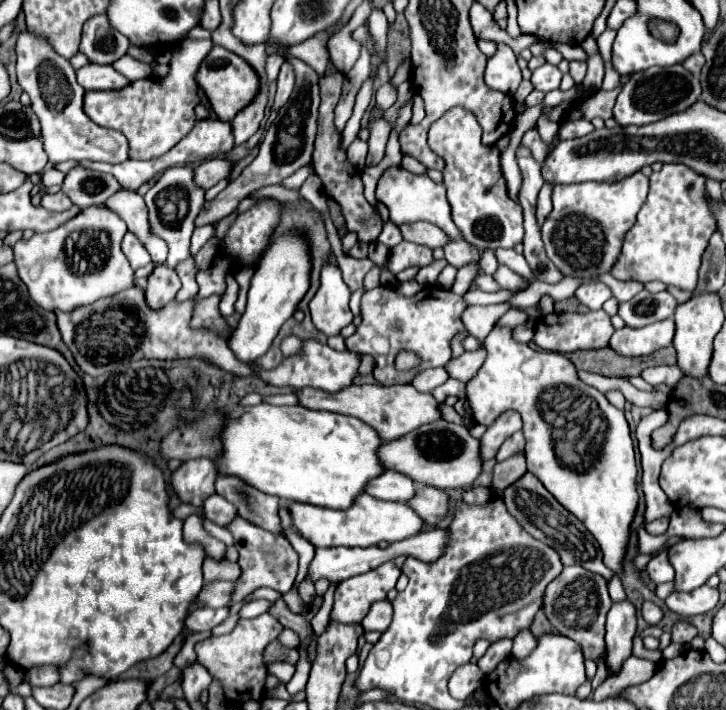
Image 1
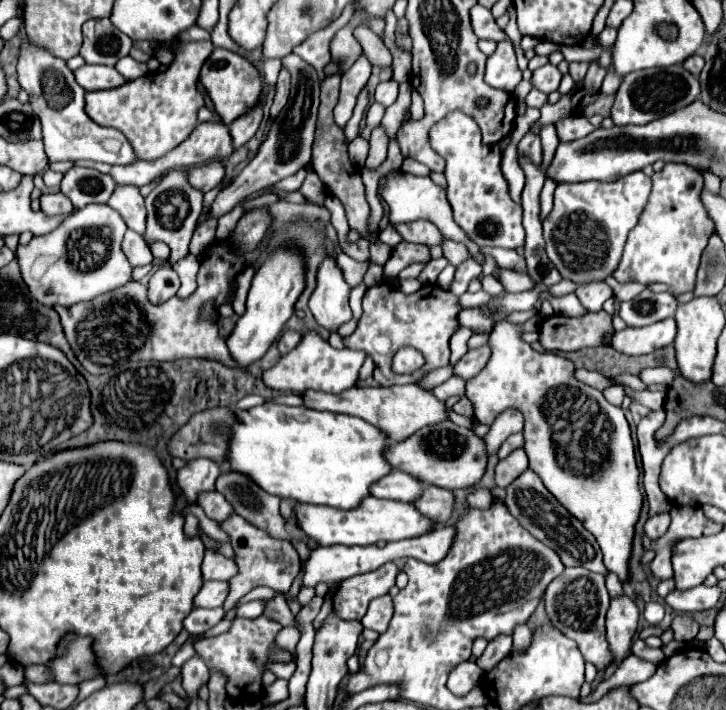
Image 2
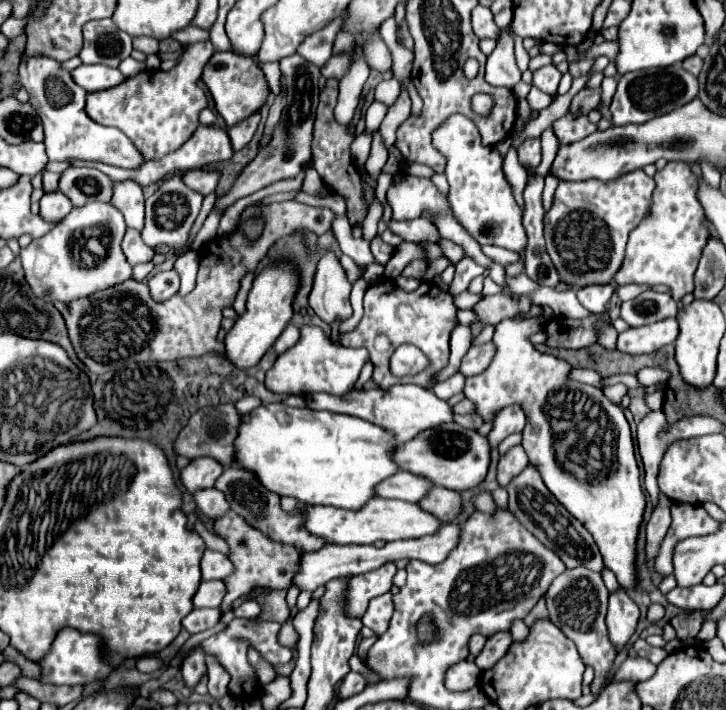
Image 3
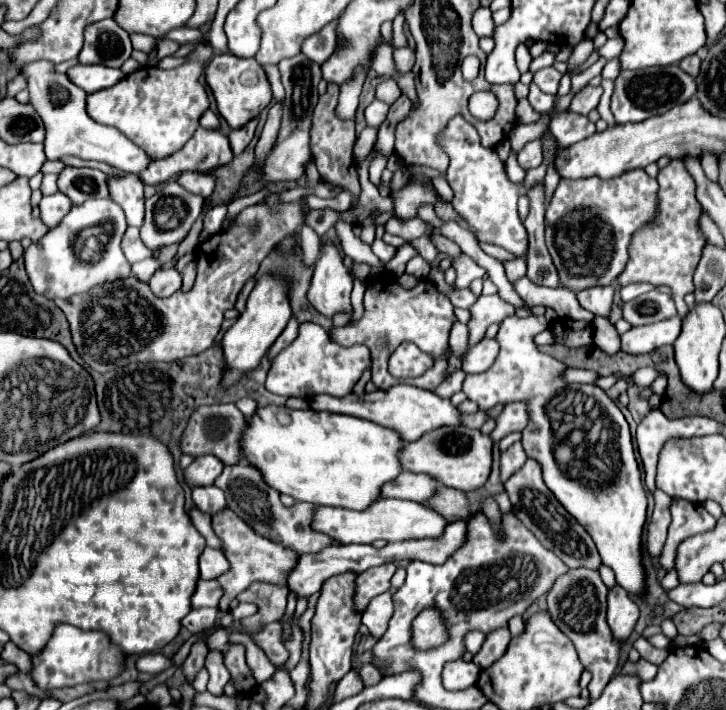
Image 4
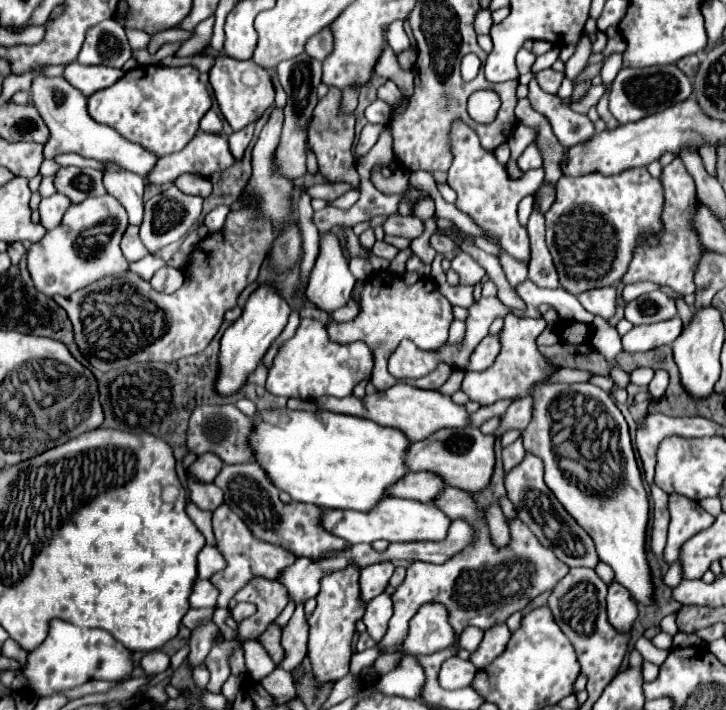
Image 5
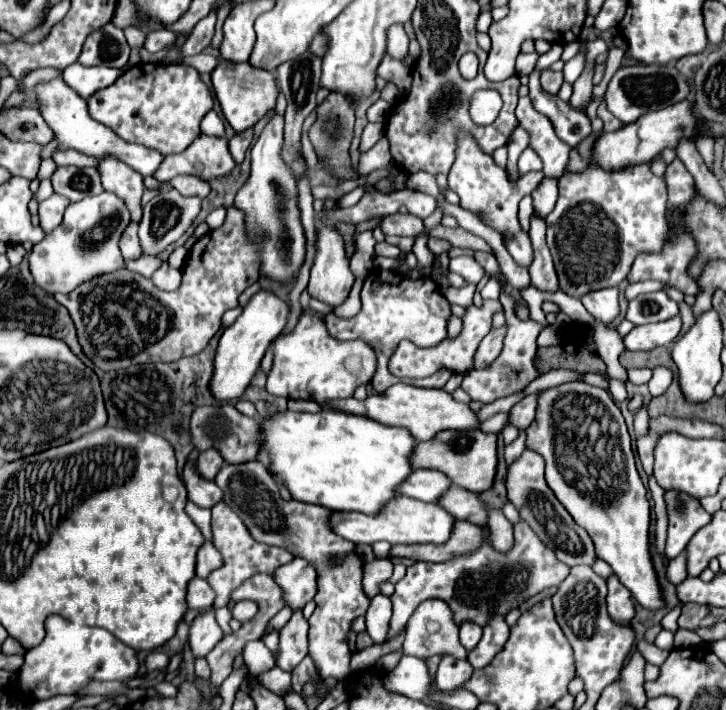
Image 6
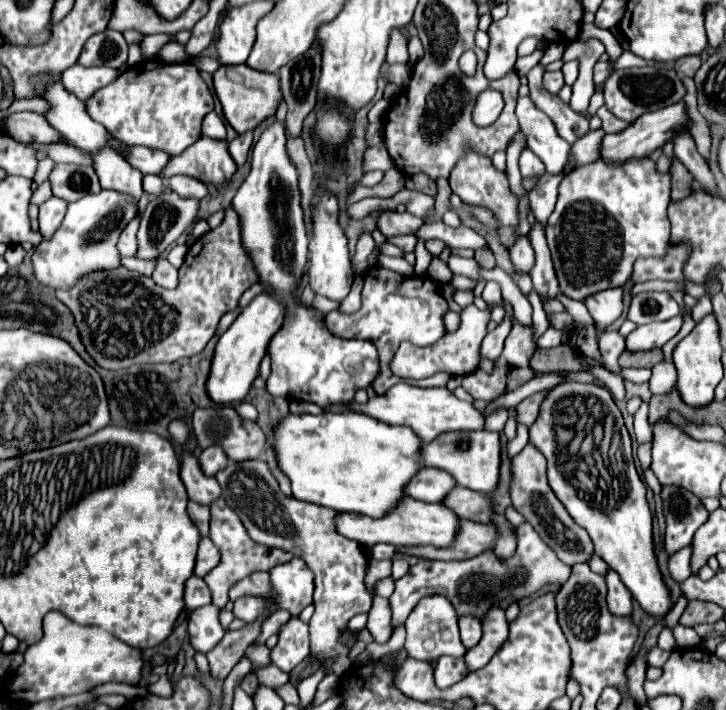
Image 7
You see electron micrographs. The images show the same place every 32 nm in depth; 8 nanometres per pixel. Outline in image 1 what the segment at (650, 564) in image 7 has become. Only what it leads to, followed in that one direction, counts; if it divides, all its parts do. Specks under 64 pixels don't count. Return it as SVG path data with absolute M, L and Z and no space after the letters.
M496 326L486 336L484 348L486 348L484 364L480 366L476 376L470 382L466 382L466 400L472 410L472 420L476 424L490 426L508 408L516 410L522 416L528 472L532 472L568 512L572 512L578 520L584 522L584 526L600 544L604 564L608 564L608 568L618 572L622 568L622 558L630 536L630 522L634 518L640 500L640 494L636 490L638 470L634 446L624 412L614 408L600 390L584 384L578 378L574 364L564 354L532 350L528 344L512 340L510 328Z

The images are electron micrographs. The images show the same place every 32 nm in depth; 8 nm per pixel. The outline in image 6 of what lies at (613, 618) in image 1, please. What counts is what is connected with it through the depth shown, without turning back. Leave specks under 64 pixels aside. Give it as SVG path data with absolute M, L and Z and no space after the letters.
M614 576L608 578L608 614L616 624L628 626L636 614L634 610L634 602L632 602L632 594L628 592L628 588L624 588Z

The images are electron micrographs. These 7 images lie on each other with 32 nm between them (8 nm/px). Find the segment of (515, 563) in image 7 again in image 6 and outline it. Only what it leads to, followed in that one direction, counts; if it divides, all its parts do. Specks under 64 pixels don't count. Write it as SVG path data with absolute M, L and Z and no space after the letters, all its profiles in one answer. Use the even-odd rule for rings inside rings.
M522 520L514 524L514 546L510 552L502 554L496 552L488 542L482 544L476 552L454 556L448 562L432 564L432 562L414 562L406 576L396 584L396 592L390 596L394 604L394 614L390 620L390 630L386 642L396 638L406 630L406 622L412 612L418 608L420 602L428 598L440 598L452 608L452 618L456 626L464 622L474 622L478 626L486 626L492 616L506 616L510 610L524 604L528 598L536 596L538 592L558 586L570 568L556 558L556 554L534 536L532 528ZM508 606L508 612L506 608ZM502 610L502 612L494 612Z

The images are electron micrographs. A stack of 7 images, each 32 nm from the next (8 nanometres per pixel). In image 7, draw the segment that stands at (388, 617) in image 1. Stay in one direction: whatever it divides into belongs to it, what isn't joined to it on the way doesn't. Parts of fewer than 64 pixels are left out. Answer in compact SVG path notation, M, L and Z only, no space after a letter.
M374 596L372 608L368 612L368 624L366 624L366 628L370 630L374 642L384 644L384 642L390 640L392 618L390 618L390 602L388 602L388 598Z

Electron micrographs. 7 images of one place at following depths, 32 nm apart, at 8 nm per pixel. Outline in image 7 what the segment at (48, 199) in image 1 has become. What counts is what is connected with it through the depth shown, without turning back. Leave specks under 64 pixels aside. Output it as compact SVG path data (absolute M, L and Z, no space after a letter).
M52 196L44 204L40 204L40 218L38 220L40 220L40 232L44 238L52 236L52 232L56 232L56 228L62 224L66 206L68 206L68 202L58 196Z

